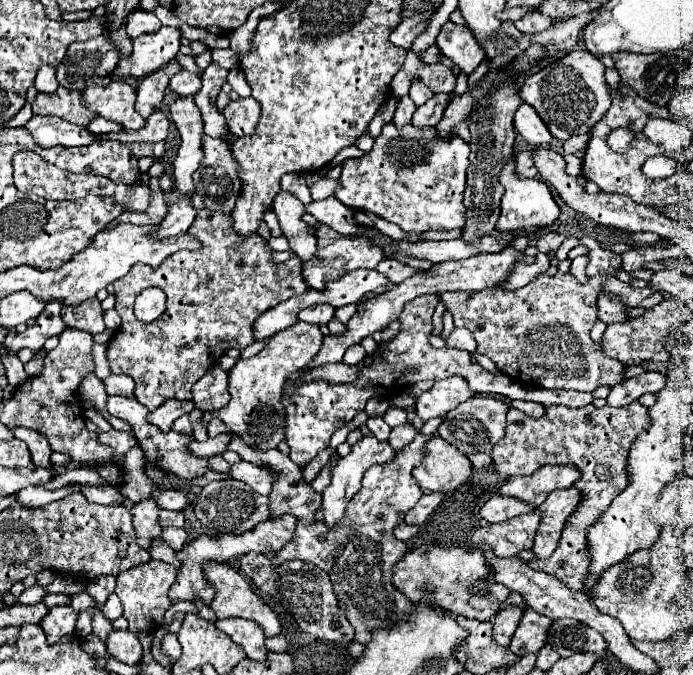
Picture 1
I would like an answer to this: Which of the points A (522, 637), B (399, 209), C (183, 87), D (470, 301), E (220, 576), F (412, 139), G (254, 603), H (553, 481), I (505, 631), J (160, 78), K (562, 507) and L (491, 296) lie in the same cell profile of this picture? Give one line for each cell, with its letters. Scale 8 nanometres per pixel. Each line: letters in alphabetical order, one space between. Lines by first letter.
A
B F
C
D L
E G
H
I
J
K

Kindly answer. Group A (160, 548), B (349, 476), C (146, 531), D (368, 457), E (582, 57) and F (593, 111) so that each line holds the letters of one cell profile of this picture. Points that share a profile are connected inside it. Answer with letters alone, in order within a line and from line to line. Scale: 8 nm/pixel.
A
B D
C
E F

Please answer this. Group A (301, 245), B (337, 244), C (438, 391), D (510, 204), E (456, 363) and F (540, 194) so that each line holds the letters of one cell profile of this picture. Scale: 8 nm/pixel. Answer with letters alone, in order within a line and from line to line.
A
B
C
D F
E

